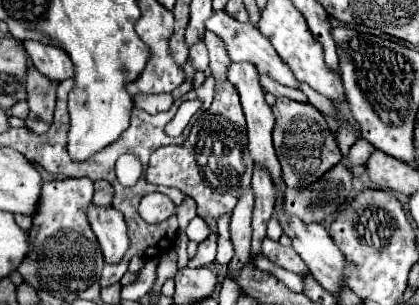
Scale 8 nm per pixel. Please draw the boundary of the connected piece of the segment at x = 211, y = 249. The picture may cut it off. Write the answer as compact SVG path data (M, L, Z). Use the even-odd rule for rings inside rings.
M210 233L210 237L198 245L198 253L194 259L188 261L187 267L198 268L210 265L214 261L214 257L216 257L216 235Z

